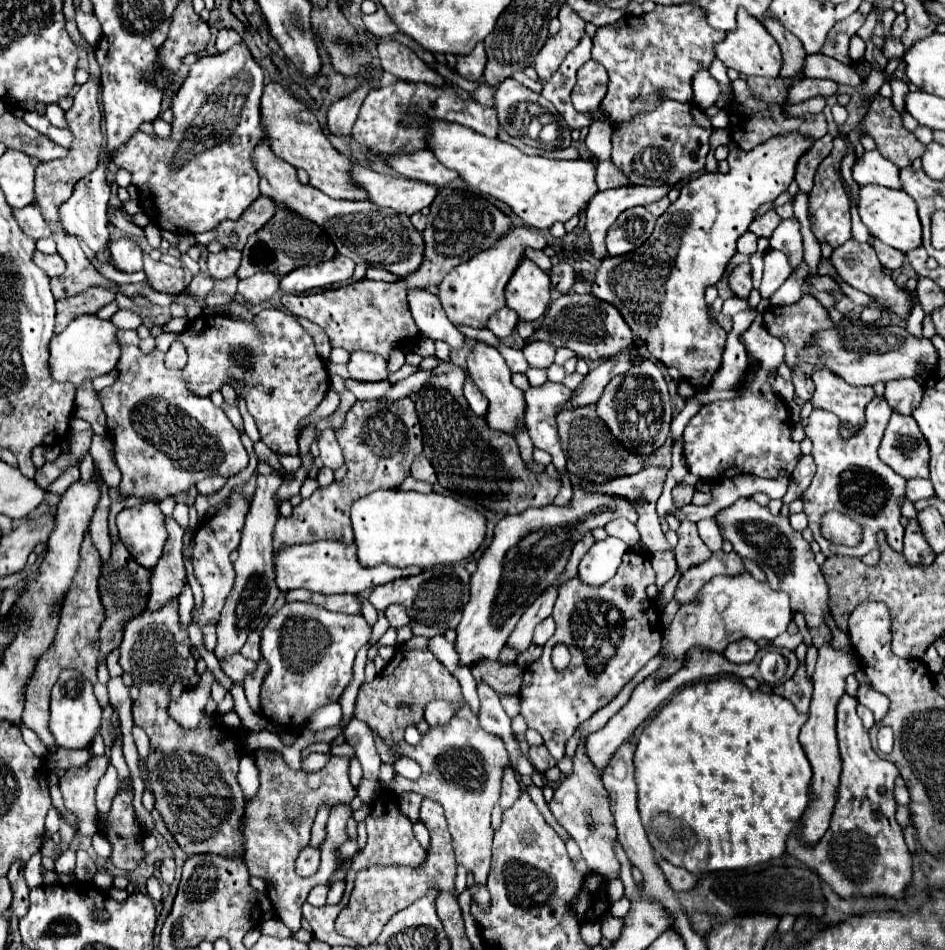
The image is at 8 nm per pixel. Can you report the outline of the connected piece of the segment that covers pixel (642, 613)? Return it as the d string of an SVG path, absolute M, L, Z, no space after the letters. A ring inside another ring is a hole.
M632 550L626 554L614 578L600 588L592 588L580 582L580 578L572 578L560 586L552 612L556 632L544 644L542 656L524 672L520 690L522 716L528 728L542 734L544 746L556 760L564 756L564 744L574 734L574 728L616 698L620 688L660 650L660 618L656 606L646 596L650 584L656 584L656 574L648 552ZM626 588L632 590L630 596L624 592ZM558 642L566 644L572 652L572 662L562 672L556 672L550 664L550 650Z

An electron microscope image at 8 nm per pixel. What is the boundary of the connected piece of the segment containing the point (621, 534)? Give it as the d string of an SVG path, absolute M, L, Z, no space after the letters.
M616 518L612 520L608 526L604 526L604 530L616 538L622 538L624 542L628 542L630 546L638 544L640 542L640 534L638 534L638 528L636 524L624 520L624 518Z

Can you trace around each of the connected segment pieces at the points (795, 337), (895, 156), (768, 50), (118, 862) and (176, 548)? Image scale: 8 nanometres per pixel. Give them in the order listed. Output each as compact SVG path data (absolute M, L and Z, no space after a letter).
M804 294L798 302L788 304L788 306L768 306L768 308L764 310L762 318L764 318L764 326L768 328L768 332L784 342L788 368L794 368L794 366L796 366L796 362L798 362L798 352L808 346L808 342L812 340L812 336L814 336L818 330L834 328L834 322L832 322L828 310L826 310L824 306L820 306L820 302L818 302L812 294Z
M874 98L862 114L860 128L870 134L876 148L894 162L898 168L910 166L916 158L922 158L926 146L902 126L900 114L886 98Z
M744 8L738 10L736 14L736 28L726 32L726 38L716 44L716 56L728 66L734 68L746 76L768 76L776 78L780 70L780 48L776 40L766 32L766 28L760 24L758 18L752 18Z
M132 786L120 788L112 802L110 812L100 818L98 828L98 832L102 832L112 846L110 862L126 872L138 868L138 864L146 858L146 852L142 848L144 840L142 826L136 820L132 798L134 798Z
M166 518L168 540L164 546L164 554L158 560L156 568L150 570L150 594L146 610L160 610L172 598L178 598L186 572L183 563L183 537L185 530L172 518Z

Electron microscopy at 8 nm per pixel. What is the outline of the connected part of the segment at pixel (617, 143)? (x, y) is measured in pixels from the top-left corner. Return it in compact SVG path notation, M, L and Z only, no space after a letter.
M664 100L650 114L640 114L614 128L612 132L612 164L628 178L630 184L678 184L700 172L710 150L708 138L712 124L696 104L680 104Z

